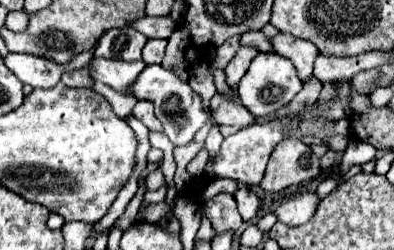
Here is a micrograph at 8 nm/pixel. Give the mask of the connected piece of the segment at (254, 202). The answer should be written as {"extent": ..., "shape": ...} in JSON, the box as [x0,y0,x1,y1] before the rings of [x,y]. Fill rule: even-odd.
{"extent":[234,186,262,222],"shape":[[[240,186],[238,192],[234,194],[234,198],[238,202],[238,212],[240,212],[240,216],[242,216],[244,222],[248,222],[248,220],[252,220],[252,218],[258,216],[260,204],[262,204],[262,198],[260,196],[256,196],[252,190]]]}

